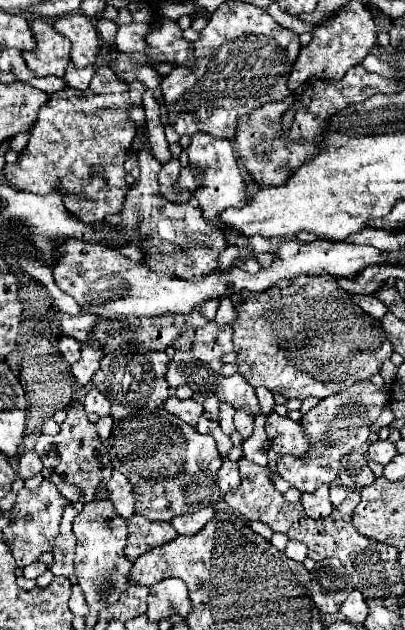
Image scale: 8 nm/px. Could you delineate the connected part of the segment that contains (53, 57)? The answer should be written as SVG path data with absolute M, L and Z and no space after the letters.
M33 20L31 32L35 36L37 46L31 52L23 52L27 66L39 76L57 76L63 78L65 68L69 64L71 42L55 32L53 24L47 20Z

